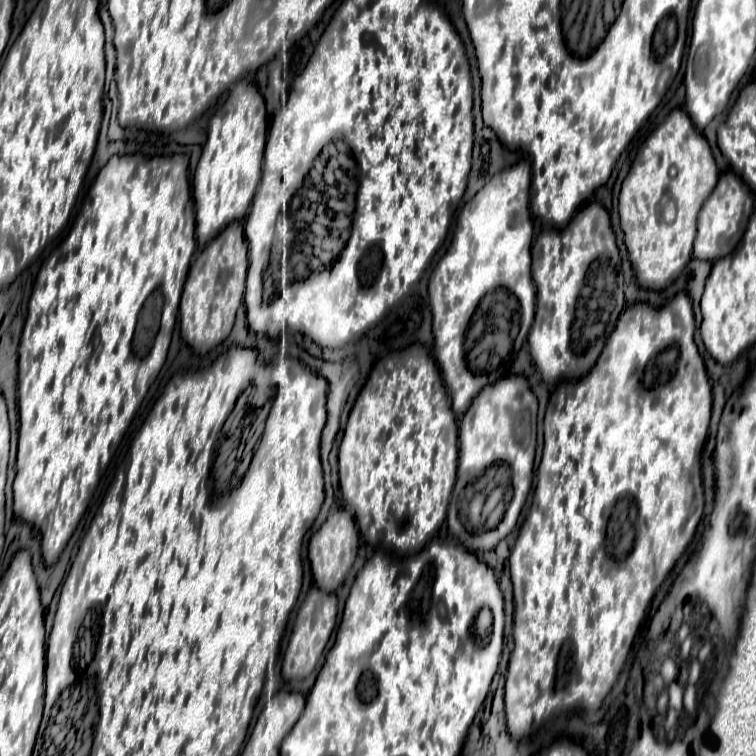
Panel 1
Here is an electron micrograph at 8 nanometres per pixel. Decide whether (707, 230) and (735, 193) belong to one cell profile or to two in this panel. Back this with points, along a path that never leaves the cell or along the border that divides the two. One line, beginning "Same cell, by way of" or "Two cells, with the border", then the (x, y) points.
Same cell, by way of (711, 232), (720, 206)

